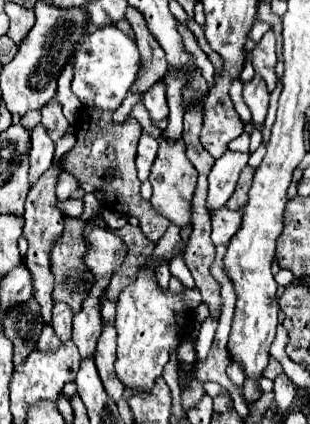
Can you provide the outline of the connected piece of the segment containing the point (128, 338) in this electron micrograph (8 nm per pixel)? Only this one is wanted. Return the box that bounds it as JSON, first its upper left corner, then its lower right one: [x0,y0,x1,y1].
[117,256,201,394]

